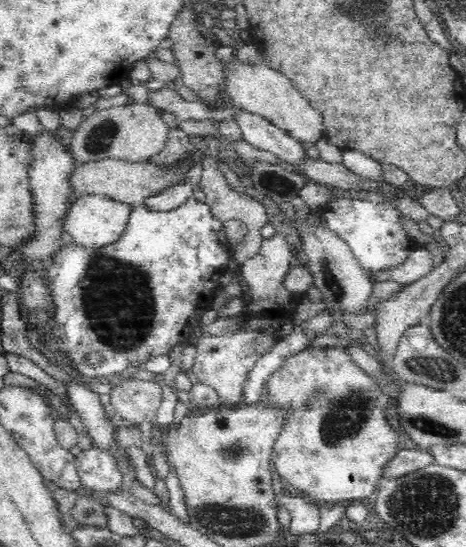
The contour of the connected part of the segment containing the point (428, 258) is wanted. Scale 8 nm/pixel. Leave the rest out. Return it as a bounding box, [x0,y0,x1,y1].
[371,246,436,286]

